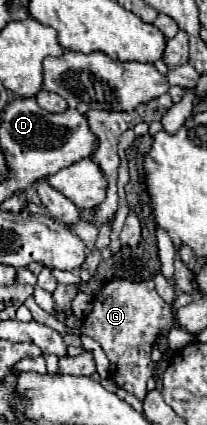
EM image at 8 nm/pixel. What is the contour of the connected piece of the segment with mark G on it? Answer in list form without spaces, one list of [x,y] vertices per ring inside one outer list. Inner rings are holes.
[[[114,279],[106,283],[102,291],[96,295],[94,309],[84,319],[82,329],[68,329],[54,315],[40,309],[34,297],[28,297],[24,305],[32,311],[34,321],[56,329],[60,335],[64,335],[66,331],[72,331],[76,335],[86,333],[94,341],[98,341],[110,359],[110,375],[116,381],[116,385],[136,395],[138,399],[146,397],[146,381],[152,377],[152,369],[154,369],[154,363],[150,359],[152,345],[158,339],[158,335],[166,335],[174,325],[172,307],[156,293],[152,279],[150,283],[148,281],[138,283],[138,281],[128,281],[128,279]]]

